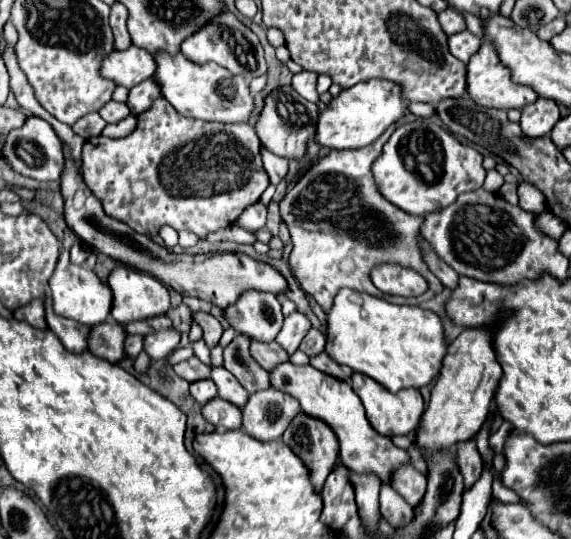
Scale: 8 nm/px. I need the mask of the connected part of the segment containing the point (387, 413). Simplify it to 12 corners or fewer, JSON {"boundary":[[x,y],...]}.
{"boundary":[[352,374],[366,418],[382,436],[412,434],[424,414],[418,390],[392,394]]}

